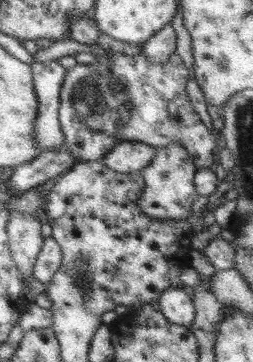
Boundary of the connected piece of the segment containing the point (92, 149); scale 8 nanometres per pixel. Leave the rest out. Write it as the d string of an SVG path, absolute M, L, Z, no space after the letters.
M102 33L97 45L109 50L110 56L101 58L98 64L76 64L70 68L61 94L59 119L66 135L65 147L71 150L77 162L100 160L121 140L138 140L150 146L168 146L173 142L181 142L190 151L195 165L213 170L214 148L217 135L213 129L206 128L188 98L188 78L191 72L183 64L154 63L144 55L144 44L132 44L112 38Z

